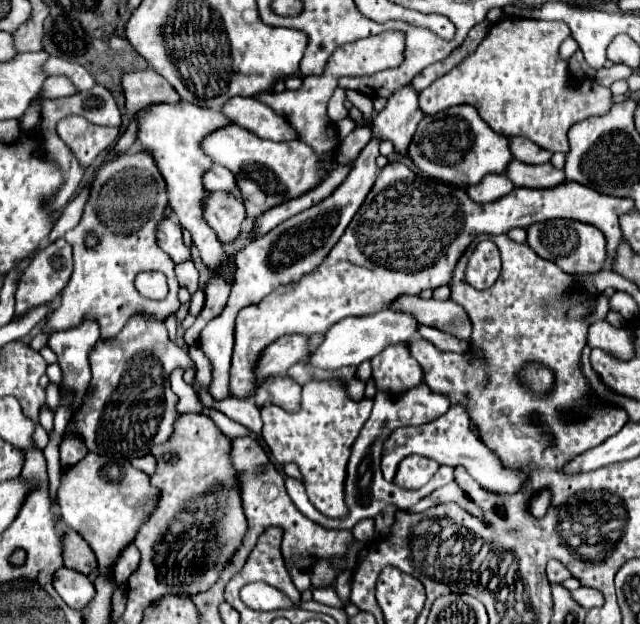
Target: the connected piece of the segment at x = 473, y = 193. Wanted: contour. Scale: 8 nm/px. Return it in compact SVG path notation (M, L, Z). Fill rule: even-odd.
M505 174L503 176L487 176L487 180L483 180L483 184L467 186L467 196L477 204L487 204L487 202L495 202L495 200L503 198L513 188L515 188L513 182Z

